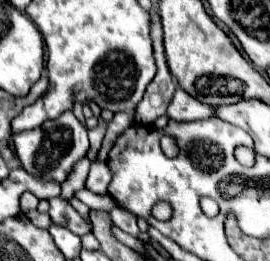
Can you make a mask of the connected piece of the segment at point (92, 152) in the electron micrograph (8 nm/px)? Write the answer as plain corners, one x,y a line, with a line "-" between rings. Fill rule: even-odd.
100,120
100,124
98,124
96,128
88,130
88,136
90,136
90,150
88,150
88,156
86,156
86,158
88,158
90,162
94,162
96,156
98,156
98,150
100,150
100,144
102,144
102,138
104,138
104,132
106,132
106,126
108,126
108,122

